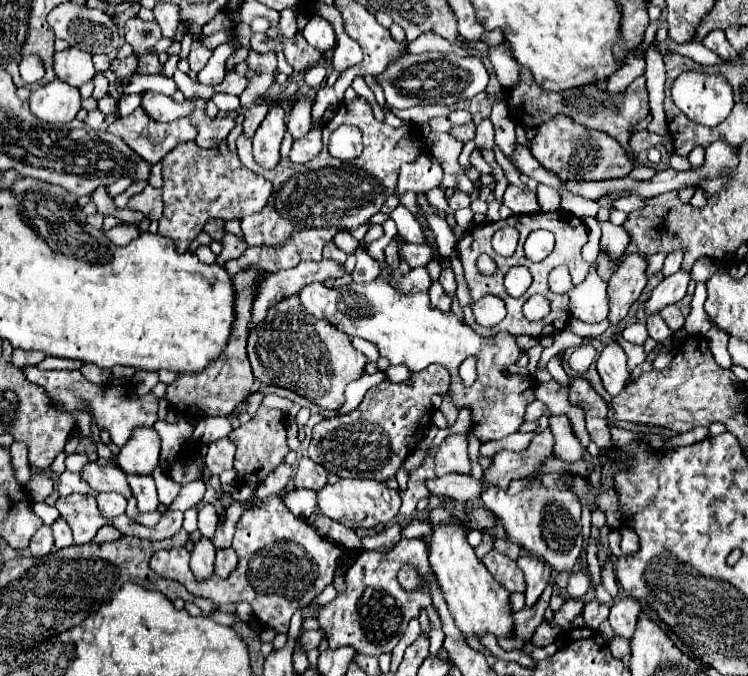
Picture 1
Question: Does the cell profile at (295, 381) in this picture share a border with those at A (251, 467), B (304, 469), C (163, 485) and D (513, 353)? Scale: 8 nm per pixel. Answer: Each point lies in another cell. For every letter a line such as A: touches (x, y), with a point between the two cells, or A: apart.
A: apart
B: apart
C: apart
D: touches (337, 328)

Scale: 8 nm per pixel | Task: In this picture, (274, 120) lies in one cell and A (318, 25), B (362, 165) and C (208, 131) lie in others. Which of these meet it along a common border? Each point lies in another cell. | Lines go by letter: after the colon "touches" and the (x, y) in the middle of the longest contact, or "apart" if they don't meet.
A: apart
B: touches (257, 163)
C: apart

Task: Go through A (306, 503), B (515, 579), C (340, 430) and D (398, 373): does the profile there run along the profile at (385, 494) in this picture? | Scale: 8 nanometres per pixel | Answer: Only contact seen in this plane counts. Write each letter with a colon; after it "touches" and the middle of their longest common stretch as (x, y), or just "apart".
A: touches (316, 500)
B: apart
C: touches (363, 478)
D: apart

